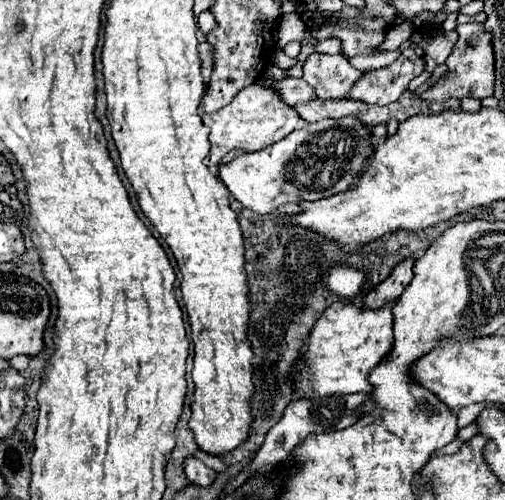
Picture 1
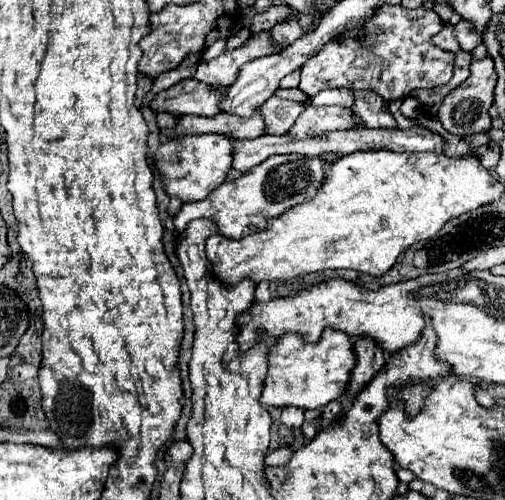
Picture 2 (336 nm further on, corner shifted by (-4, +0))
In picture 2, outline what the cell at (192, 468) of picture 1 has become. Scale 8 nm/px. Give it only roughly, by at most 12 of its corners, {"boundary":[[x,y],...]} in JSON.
{"boundary":[[174,441],[168,447],[170,459],[186,463],[192,455],[188,441]]}

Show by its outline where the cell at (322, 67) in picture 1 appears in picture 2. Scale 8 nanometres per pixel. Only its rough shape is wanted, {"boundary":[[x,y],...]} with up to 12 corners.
{"boundary":[[270,97],[262,105],[268,135],[284,135],[302,103]]}

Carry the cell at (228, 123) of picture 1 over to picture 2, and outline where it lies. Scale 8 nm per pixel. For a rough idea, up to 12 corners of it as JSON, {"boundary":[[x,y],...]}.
{"boundary":[[190,135],[152,155],[168,197],[206,199],[232,167],[226,137]]}

